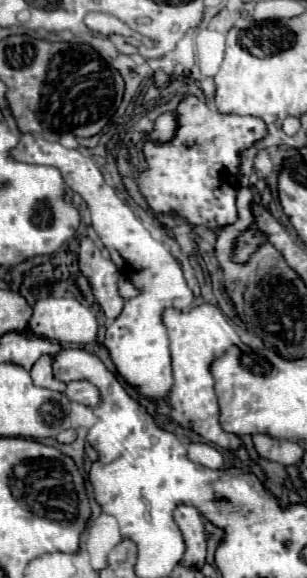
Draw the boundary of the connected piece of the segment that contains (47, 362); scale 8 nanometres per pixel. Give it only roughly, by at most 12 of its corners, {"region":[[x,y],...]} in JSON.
{"region":[[41,355],[31,367],[37,387],[65,391],[53,375],[53,357]]}

